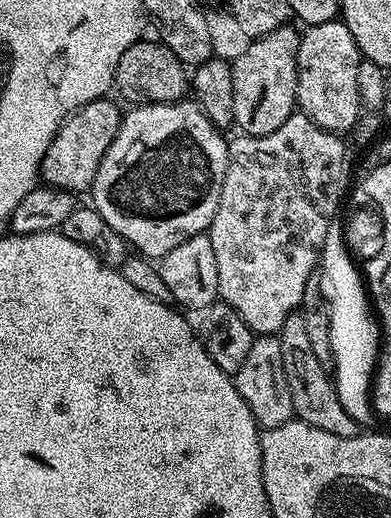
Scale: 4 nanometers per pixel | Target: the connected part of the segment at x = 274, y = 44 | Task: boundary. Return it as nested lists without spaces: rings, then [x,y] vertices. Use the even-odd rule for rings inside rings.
[[[284,24],[270,35],[262,35],[249,40],[248,45],[232,61],[232,74],[234,75],[234,119],[235,128],[241,134],[250,137],[270,135],[270,131],[278,131],[292,113],[297,112],[296,88],[298,87],[298,47],[300,46],[300,33],[291,29],[291,24]]]

